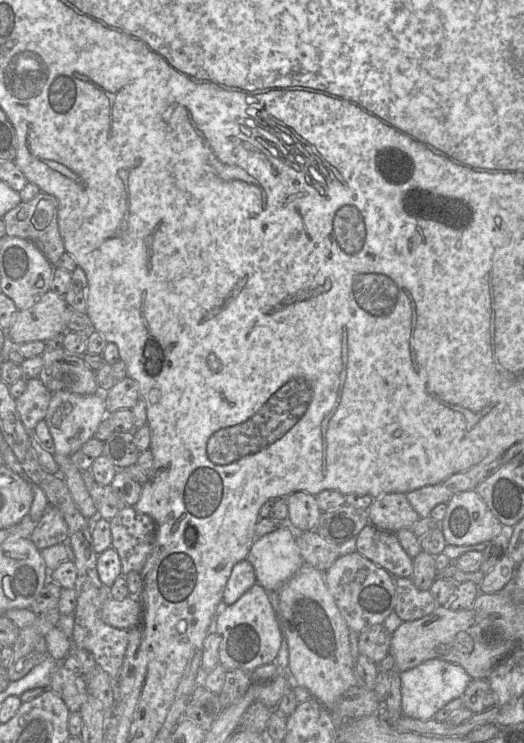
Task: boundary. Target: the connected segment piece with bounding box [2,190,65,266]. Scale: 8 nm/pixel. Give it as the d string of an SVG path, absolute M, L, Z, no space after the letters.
M41 192L29 201L21 201L3 216L8 237L26 239L36 245L48 261L56 266L65 253L65 246L59 231L58 200L51 194Z

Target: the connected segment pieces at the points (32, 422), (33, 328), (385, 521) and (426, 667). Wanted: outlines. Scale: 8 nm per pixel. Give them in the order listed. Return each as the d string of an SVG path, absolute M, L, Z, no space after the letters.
M38 377L27 380L24 393L16 399L16 409L26 429L33 430L45 418L51 395Z
M47 291L34 305L18 310L13 324L6 330L6 336L15 344L47 341L56 335L67 332L65 311L67 303L64 296Z
M389 493L375 498L368 509L370 523L380 530L397 533L411 529L420 519L409 503L407 493Z
M429 659L400 673L402 714L418 720L430 720L451 700L460 698L471 677L463 667L441 659Z

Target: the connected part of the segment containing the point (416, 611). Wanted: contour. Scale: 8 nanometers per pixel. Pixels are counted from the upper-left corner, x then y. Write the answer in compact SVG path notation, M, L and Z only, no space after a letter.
M392 578L396 588L394 611L403 622L420 619L439 606L431 592L418 589L411 578Z

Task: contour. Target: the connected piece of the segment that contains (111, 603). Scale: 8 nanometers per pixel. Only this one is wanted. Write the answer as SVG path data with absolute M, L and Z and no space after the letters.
M128 596L120 601L110 597L101 609L101 618L106 624L125 630L139 627L142 614L141 601L134 596Z

